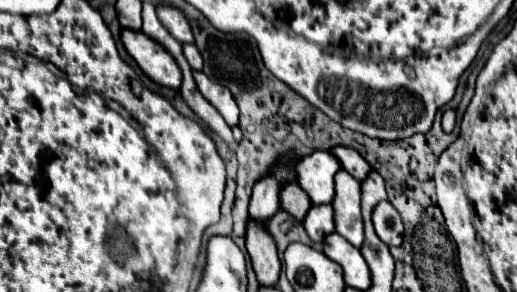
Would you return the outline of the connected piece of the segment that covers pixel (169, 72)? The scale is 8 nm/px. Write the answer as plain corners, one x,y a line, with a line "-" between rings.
123,30
121,40
141,70
157,84
177,90
181,86
181,70
175,58
141,30

